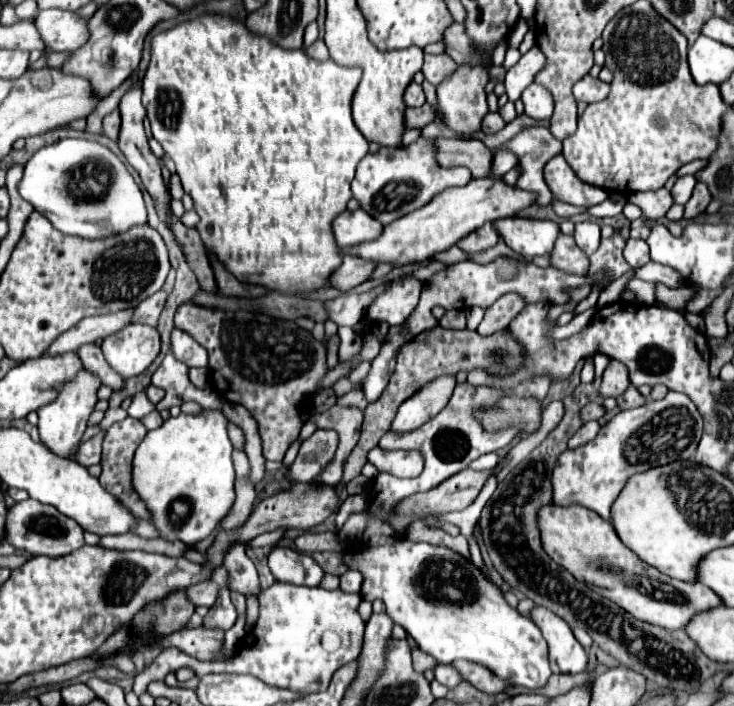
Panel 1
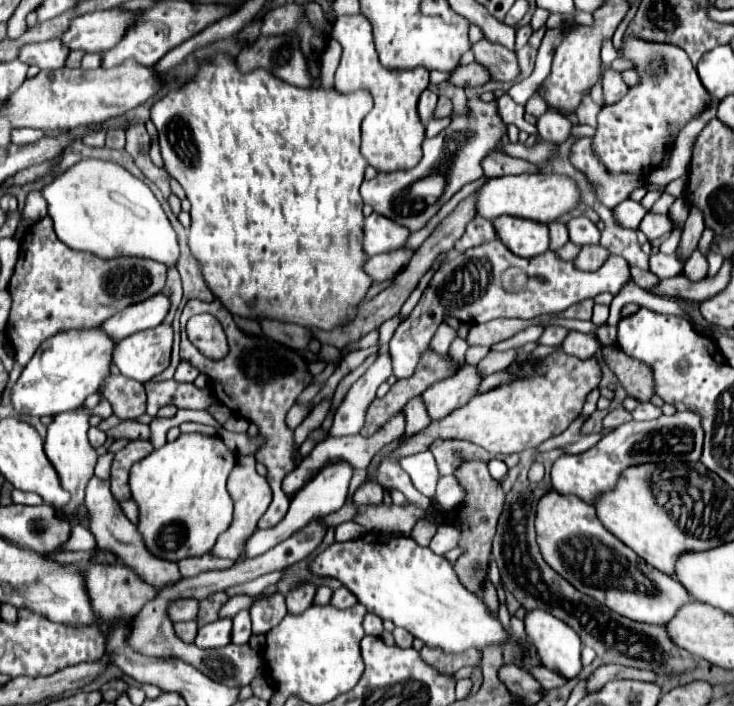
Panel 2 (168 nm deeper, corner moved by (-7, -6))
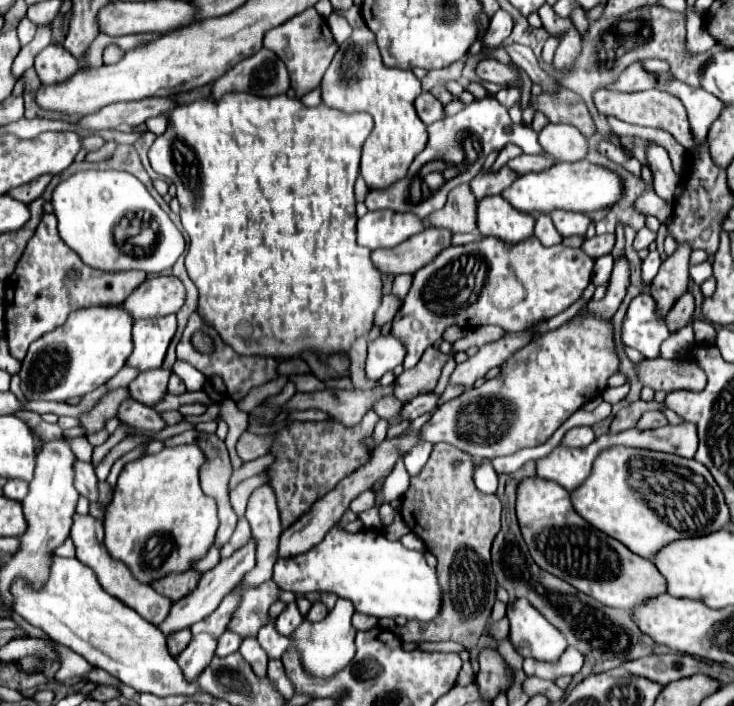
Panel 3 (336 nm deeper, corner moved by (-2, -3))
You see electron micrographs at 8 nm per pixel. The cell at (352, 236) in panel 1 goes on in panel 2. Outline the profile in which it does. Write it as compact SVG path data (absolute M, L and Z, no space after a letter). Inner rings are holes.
M377 213L365 217L363 225L363 251L371 257L377 253L387 253L393 249L401 249L409 237L409 231L391 219L385 219Z

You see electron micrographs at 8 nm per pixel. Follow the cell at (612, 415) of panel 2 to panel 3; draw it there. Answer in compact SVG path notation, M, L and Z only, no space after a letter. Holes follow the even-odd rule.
M638 400L638 402L630 404L628 408L622 408L622 410L616 414L616 418L612 420L610 432L612 432L612 434L618 434L618 432L622 432L622 430L634 428L634 426L638 424L640 416L642 416L644 412L648 412L648 410L664 410L664 404L658 404L658 402L642 402L642 400Z

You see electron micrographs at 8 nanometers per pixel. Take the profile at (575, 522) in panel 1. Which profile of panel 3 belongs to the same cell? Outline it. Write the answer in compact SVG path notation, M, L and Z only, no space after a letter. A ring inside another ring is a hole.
M526 476L516 488L516 516L532 560L576 590L612 608L632 610L640 600L666 592L664 578L652 560L630 552L618 540L590 526L570 504L570 494L552 480Z

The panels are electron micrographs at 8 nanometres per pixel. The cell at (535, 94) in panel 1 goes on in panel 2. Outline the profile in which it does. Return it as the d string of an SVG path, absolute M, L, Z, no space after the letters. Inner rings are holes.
M547 109L547 111L537 119L537 131L539 131L541 139L559 145L559 143L567 141L569 133L571 133L571 121L565 119L565 115L561 115L559 111Z

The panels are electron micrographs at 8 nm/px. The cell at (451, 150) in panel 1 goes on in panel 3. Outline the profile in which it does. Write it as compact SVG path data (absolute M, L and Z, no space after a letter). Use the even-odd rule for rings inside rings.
M522 154L518 158L512 158L508 162L508 166L518 172L518 174L528 174L528 172L542 172L546 168L550 168L554 162L546 156L528 156L528 154Z

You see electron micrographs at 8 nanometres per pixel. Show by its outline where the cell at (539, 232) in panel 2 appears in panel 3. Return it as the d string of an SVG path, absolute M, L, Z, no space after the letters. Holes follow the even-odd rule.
M486 196L478 202L476 226L482 236L520 242L534 234L534 222L534 216L512 208L500 196Z

